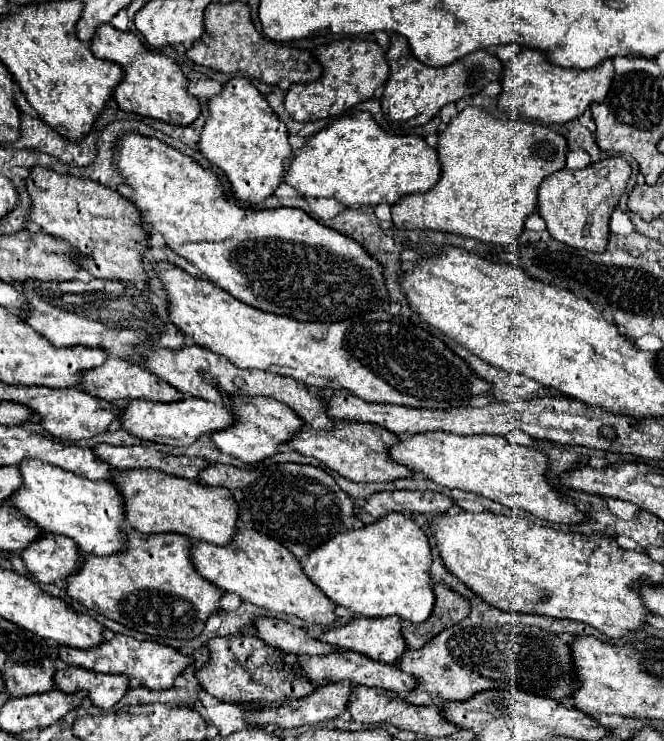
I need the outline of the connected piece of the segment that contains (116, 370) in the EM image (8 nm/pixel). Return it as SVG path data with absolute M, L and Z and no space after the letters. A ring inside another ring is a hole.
M109 358L103 366L81 372L79 388L87 390L87 394L93 394L93 396L103 398L107 402L117 402L117 400L125 402L125 400L135 400L135 398L157 400L157 402L173 402L173 400L179 400L183 396L179 390L175 390L167 382L153 376L149 370L145 370L139 364L133 364L129 360L121 360L121 358Z

